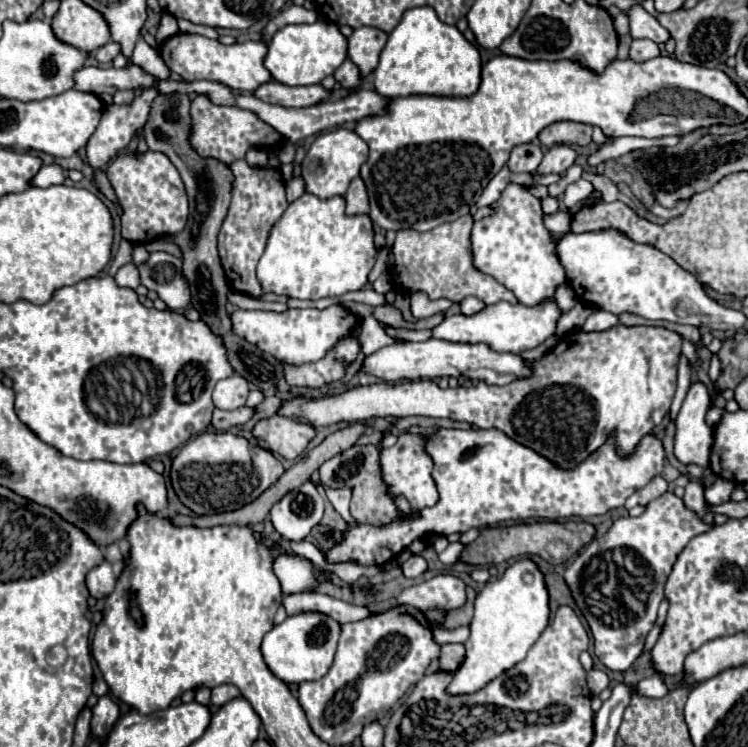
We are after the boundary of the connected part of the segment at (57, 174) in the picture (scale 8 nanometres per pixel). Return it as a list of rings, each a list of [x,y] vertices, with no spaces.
[[[45,165],[37,177],[31,181],[31,185],[37,185],[37,187],[51,187],[51,185],[61,185],[65,181],[65,175],[61,171],[59,165]]]

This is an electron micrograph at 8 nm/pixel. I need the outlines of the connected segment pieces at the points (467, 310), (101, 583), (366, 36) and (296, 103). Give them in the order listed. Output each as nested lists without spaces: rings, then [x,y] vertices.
[[[465,297],[465,299],[461,301],[461,313],[463,313],[463,315],[479,313],[483,307],[485,307],[485,303],[483,303],[481,299],[477,299],[477,297]]]
[[[103,561],[101,565],[93,567],[93,569],[87,573],[87,579],[85,579],[85,581],[87,581],[89,593],[91,593],[95,599],[103,599],[103,597],[107,597],[107,595],[115,589],[117,577],[115,577],[113,567],[111,567],[107,561]]]
[[[359,27],[349,37],[349,59],[361,69],[363,77],[367,77],[377,67],[385,39],[385,31],[377,27]]]
[[[277,81],[265,83],[255,91],[255,97],[259,97],[265,103],[281,105],[281,107],[309,107],[319,101],[325,101],[329,97],[329,89],[323,85],[305,85],[305,87],[289,87]]]

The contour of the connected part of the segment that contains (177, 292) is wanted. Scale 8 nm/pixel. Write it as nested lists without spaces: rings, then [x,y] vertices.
[[[151,253],[147,263],[139,265],[141,283],[157,291],[157,295],[167,303],[169,309],[179,311],[189,307],[189,283],[181,275],[181,259],[169,253]]]

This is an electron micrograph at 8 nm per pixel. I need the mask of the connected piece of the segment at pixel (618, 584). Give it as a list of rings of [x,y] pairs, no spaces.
[[[667,491],[659,499],[651,501],[643,515],[617,519],[603,537],[593,539],[587,547],[583,547],[579,551],[577,559],[573,563],[569,563],[569,567],[563,573],[565,583],[573,595],[579,611],[583,613],[583,617],[589,623],[589,629],[595,639],[595,655],[599,657],[599,661],[605,667],[623,673],[643,653],[647,633],[653,629],[655,619],[657,619],[657,607],[663,597],[665,581],[671,573],[671,567],[673,567],[677,555],[683,551],[683,547],[687,545],[689,539],[693,539],[695,535],[701,535],[705,531],[709,531],[709,525],[705,525],[693,511],[685,509],[685,505],[679,497],[675,497],[673,493]]]

